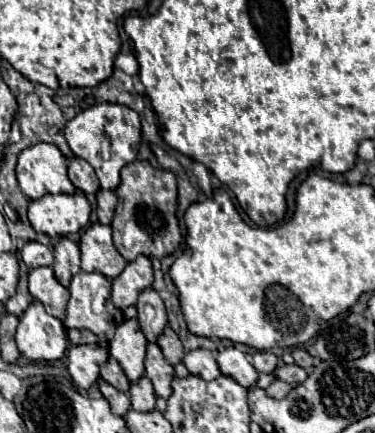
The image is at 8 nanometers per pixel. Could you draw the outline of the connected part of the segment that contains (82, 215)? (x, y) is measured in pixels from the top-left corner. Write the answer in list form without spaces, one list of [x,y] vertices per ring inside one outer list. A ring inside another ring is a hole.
[[[82,191],[72,195],[44,195],[28,203],[28,221],[36,233],[48,237],[76,233],[88,225],[90,203]]]

